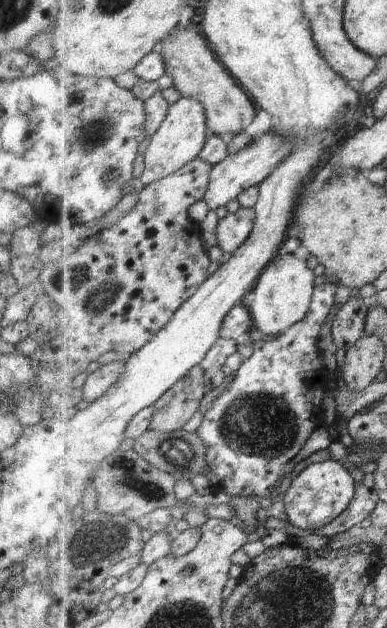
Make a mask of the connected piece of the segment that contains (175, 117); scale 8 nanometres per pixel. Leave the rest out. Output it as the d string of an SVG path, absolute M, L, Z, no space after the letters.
M182 96L180 100L169 108L169 113L160 125L158 132L153 134L144 155L145 168L140 180L144 186L152 185L168 178L171 174L189 165L194 159L201 156L206 144L207 118L204 105L196 98Z

